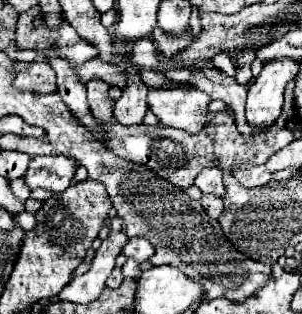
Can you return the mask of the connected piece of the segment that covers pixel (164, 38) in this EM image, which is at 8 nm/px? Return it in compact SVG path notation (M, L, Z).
M155 27L155 31L153 31L153 41L155 41L155 47L163 61L169 61L171 57L175 57L175 53L185 49L191 43L191 39L193 39L191 27L187 27L187 35L183 35L181 39L173 39L171 35L163 33L159 27Z

